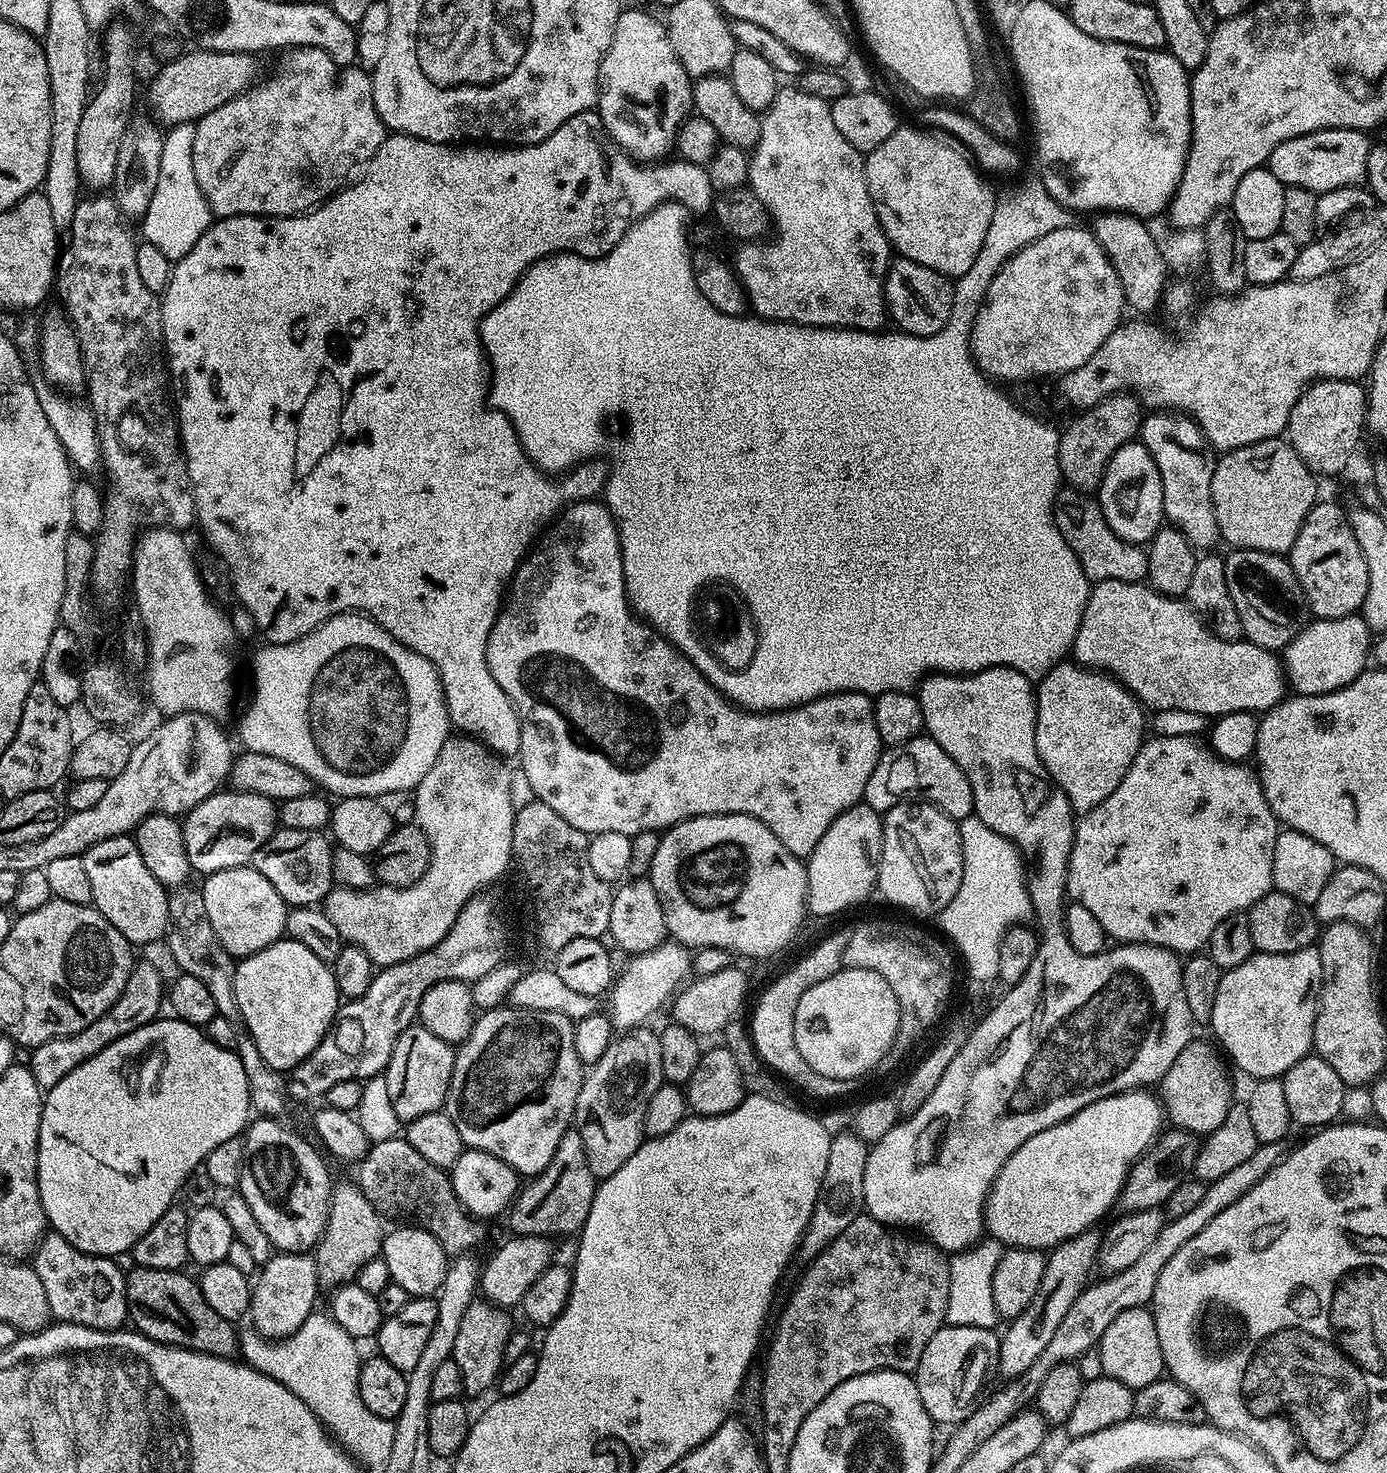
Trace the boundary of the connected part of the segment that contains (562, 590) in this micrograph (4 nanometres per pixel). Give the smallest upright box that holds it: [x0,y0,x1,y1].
[486,498,882,858]

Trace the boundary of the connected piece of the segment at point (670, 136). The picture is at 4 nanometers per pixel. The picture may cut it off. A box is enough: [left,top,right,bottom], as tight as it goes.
[598,8,694,162]

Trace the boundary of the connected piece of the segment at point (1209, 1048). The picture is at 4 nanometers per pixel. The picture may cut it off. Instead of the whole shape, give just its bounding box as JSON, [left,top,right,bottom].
[1160,1038,1234,1136]

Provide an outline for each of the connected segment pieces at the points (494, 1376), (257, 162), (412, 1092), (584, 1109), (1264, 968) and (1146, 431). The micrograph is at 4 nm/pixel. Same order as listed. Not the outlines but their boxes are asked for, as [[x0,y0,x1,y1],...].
[[451,1298,514,1396],[194,48,386,218],[383,1023,456,1122],[574,1026,665,1178],[1210,947,1323,1081],[1138,410,1220,549]]

